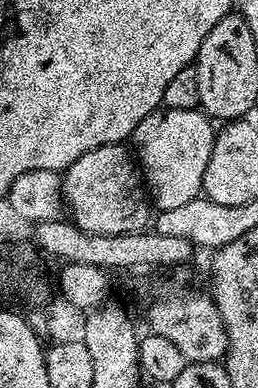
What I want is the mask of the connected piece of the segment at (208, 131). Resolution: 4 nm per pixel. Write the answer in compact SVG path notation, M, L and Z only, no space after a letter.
M160 106L141 118L130 143L150 203L159 212L185 206L185 202L202 193L205 166L209 166L209 154L213 154L216 131L216 125L199 108L173 110Z

